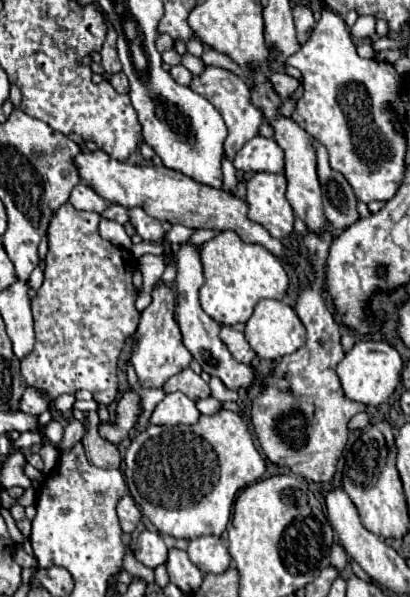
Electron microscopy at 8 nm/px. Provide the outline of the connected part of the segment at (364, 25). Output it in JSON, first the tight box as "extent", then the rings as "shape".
{"extent":[351,16,375,40],"shape":[[[359,16],[355,26],[351,28],[353,38],[357,40],[367,40],[375,36],[375,18],[373,16]]]}

